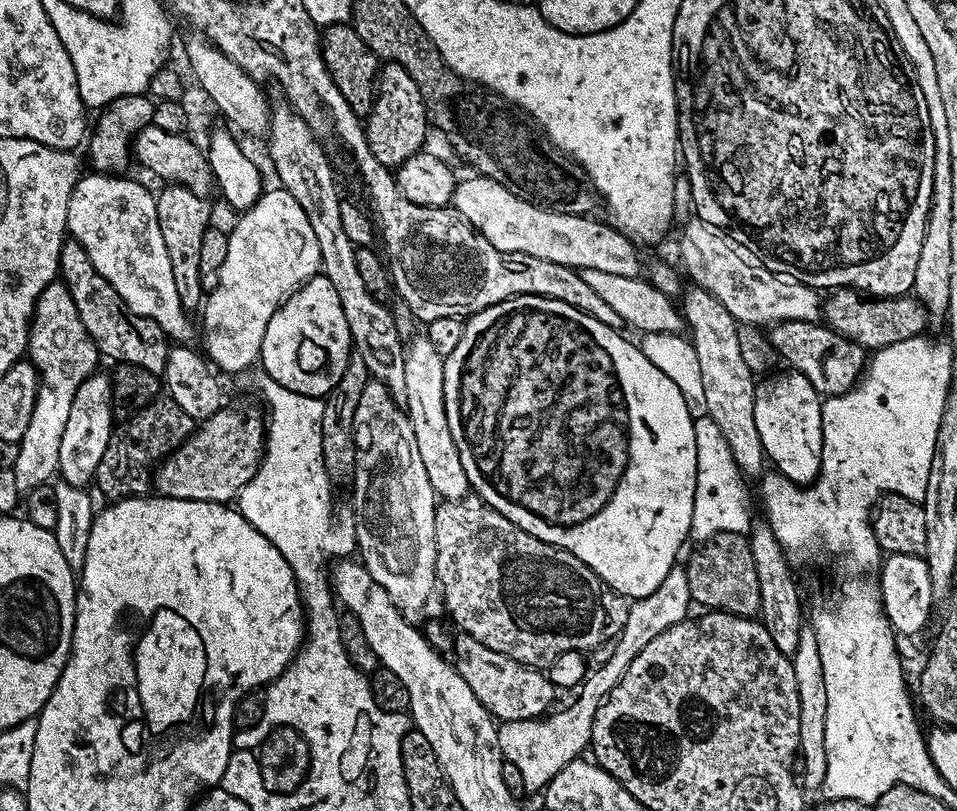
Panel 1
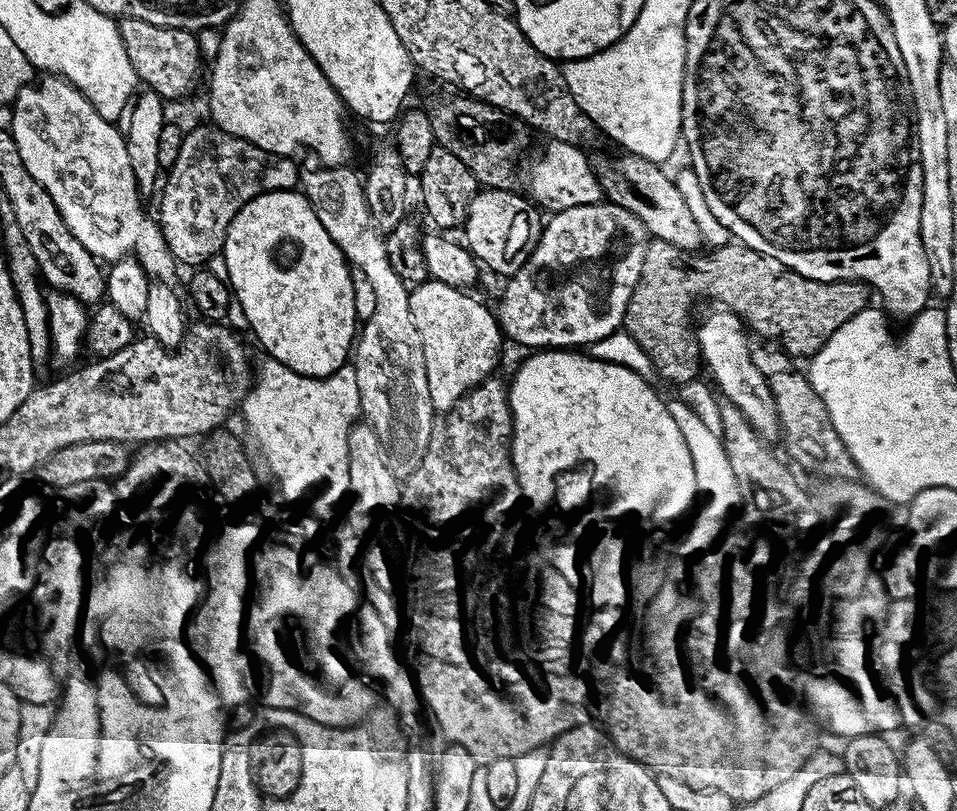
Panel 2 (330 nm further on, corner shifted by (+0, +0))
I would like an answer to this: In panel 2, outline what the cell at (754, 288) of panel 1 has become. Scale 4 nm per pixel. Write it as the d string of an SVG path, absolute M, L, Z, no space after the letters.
M549 139L541 156L536 156L528 164L528 173L524 176L524 184L528 187L527 195L545 213L555 214L562 210L570 210L574 206L590 206L602 200L600 179L596 177L593 161L583 147L567 144L561 140Z

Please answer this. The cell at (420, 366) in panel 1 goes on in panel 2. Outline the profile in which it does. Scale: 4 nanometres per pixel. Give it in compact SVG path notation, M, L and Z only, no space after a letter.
M431 278L408 294L426 362L426 386L430 386L430 402L437 413L450 411L470 389L489 379L500 360L502 333L497 317L493 309L468 295L472 294Z

